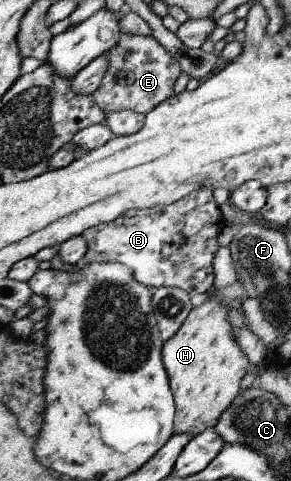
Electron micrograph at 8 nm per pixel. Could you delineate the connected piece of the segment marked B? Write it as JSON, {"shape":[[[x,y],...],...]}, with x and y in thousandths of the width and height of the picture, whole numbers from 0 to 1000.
{"shape":[[[663,395],[632,412],[581,426],[540,424],[512,432],[436,437],[409,445],[381,462],[333,466],[278,482],[271,491],[292,499],[299,516],[278,545],[354,549],[354,545],[409,545],[450,561],[457,582],[471,590],[529,605],[540,599],[615,599],[649,617],[711,609],[732,595],[732,532],[749,520],[746,491],[770,472],[759,462],[753,432],[718,395]]]}

